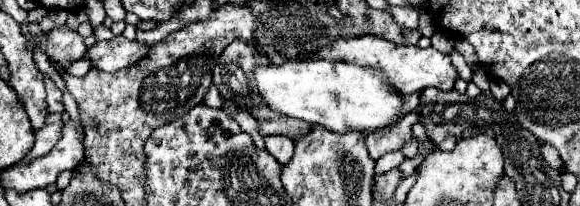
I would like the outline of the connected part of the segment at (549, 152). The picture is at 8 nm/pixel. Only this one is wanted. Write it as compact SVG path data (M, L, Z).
M543 144L543 146L541 146L541 154L543 154L543 158L545 158L555 170L563 170L563 160L559 158L559 154L557 154L557 150L555 150L553 146Z

